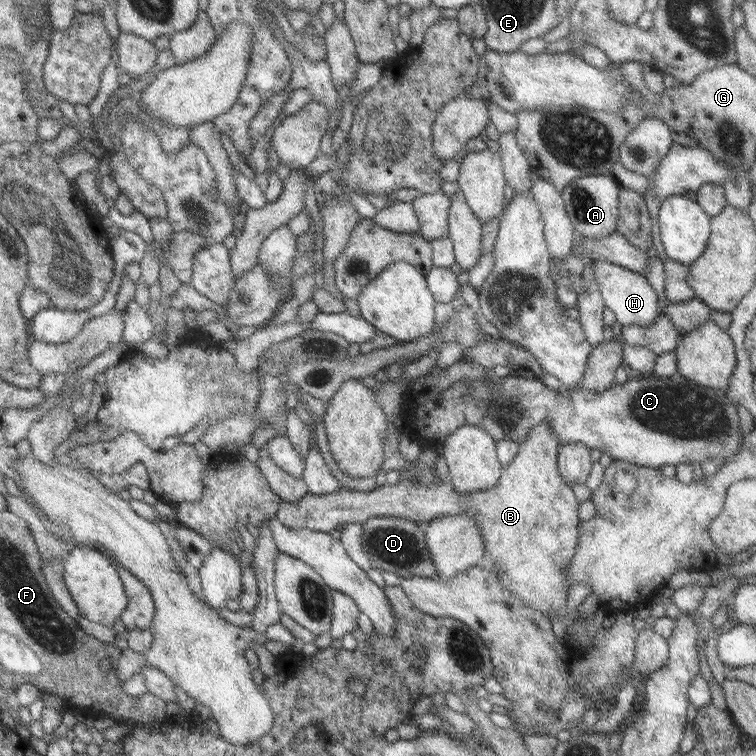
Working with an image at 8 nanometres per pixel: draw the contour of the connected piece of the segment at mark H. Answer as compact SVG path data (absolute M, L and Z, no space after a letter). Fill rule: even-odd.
M591 261L593 266L593 276L599 288L599 294L604 308L613 313L617 324L623 326L650 326L654 319L659 316L660 310L657 306L657 296L655 291L647 283L647 278L631 272L623 267L615 266L607 261Z

